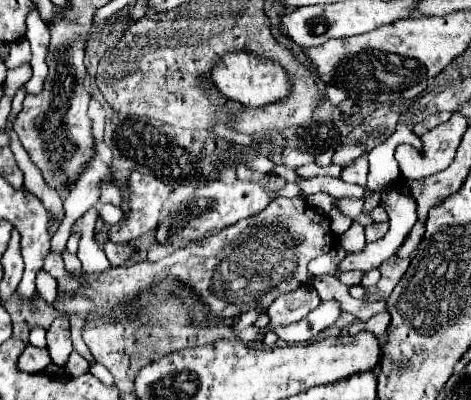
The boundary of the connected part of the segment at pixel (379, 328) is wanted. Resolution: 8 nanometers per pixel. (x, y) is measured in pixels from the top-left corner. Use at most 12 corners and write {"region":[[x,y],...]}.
{"region":[[387,312],[375,314],[365,322],[355,322],[349,326],[349,334],[359,330],[385,334]]}

